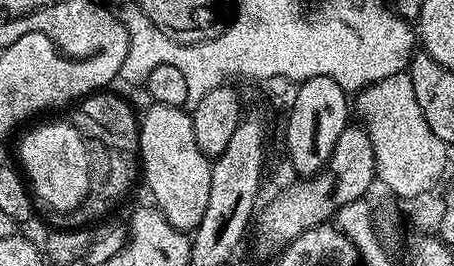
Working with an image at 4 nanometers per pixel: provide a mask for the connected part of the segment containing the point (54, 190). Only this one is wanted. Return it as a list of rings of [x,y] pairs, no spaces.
[[[69,121],[32,127],[21,139],[20,163],[32,194],[40,202],[42,199],[47,206],[54,207],[57,213],[73,211],[87,197],[89,187],[91,151],[85,148],[86,140]]]

